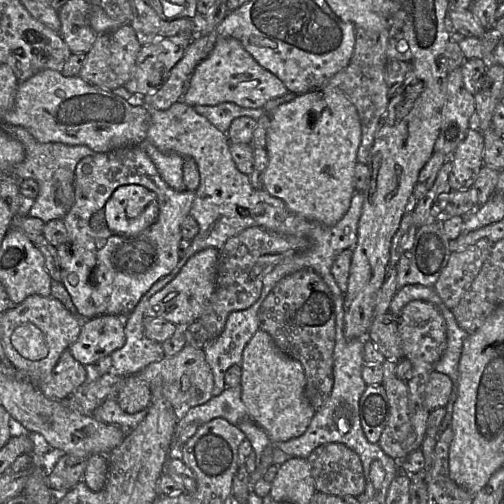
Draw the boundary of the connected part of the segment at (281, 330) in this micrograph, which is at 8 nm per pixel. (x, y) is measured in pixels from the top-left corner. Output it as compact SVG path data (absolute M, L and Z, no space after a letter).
M309 268L297 271L280 280L265 298L258 311L259 329L267 332L281 351L302 364L306 377L305 395L316 411L326 403L334 384L335 321L335 297L321 276Z

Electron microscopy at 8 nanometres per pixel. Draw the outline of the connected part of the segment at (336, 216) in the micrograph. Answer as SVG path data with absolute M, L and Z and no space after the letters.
M324 85L296 95L293 100L281 104L268 115L268 164L263 176L263 188L271 196L281 199L292 212L326 226L335 225L348 211L355 193L353 177L361 142L361 125L355 106L339 89Z

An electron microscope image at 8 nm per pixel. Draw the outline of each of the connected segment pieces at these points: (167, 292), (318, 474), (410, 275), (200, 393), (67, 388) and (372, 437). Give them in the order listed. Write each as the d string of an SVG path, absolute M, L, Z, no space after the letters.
M212 247L194 254L177 276L149 299L146 318L164 318L178 327L184 327L198 320L208 307L215 291L218 259L219 250Z
M342 443L317 447L307 458L317 492L358 497L366 480L359 455Z
M441 218L419 227L412 248L397 263L397 290L407 284L434 287L449 260L449 242Z
M186 345L179 353L174 356L165 356L161 360L149 364L136 375L142 380L146 381L149 384L150 389L152 389L152 387L159 387L163 396L177 410L185 410L186 408L205 404L213 397L214 378L204 350L192 347L190 345Z
M66 349L51 374L38 386L47 398L64 401L86 382L85 366Z
M367 386L360 399L361 425L367 440L378 444L390 417L390 405L384 386Z

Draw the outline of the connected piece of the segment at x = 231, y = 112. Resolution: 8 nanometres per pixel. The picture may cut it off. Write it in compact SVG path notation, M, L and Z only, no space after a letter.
M231 102L220 103L216 106L196 105L194 108L198 114L207 118L225 134L227 134L234 119L247 116L257 120L266 113L264 108L244 108Z

